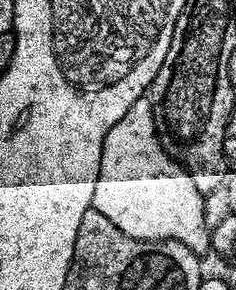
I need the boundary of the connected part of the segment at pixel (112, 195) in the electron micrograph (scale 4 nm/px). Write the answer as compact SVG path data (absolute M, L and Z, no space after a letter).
M141 98L114 122L114 126L106 134L102 146L102 162L98 182L94 186L92 207L96 208L122 234L130 234L130 238L139 240L173 240L182 242L187 248L197 254L204 254L208 248L208 216L204 213L205 193L194 186L194 178L184 169L184 165L173 160L160 144L156 130L156 119L152 109L151 99Z

